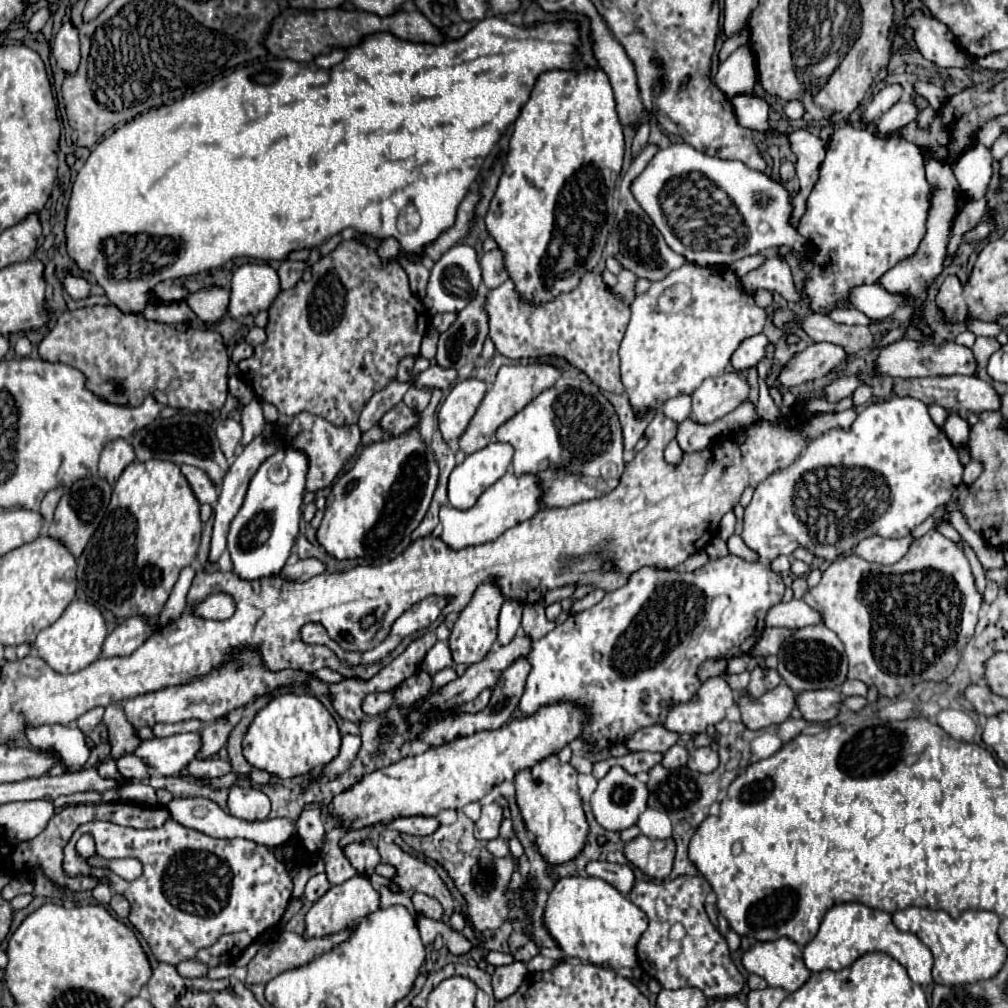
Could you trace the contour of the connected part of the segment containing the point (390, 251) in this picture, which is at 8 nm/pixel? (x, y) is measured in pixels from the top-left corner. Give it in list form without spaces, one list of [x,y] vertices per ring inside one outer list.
[[[386,239],[378,247],[378,257],[382,259],[382,263],[388,263],[390,259],[398,259],[400,253],[402,253],[402,249],[400,249],[396,239]]]

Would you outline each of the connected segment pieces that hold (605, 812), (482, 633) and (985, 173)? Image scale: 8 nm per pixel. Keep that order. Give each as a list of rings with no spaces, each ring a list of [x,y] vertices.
[[[612,767],[606,773],[606,777],[598,781],[598,787],[590,797],[590,805],[596,821],[608,831],[622,831],[632,827],[638,821],[640,813],[646,811],[646,801],[648,801],[646,785],[640,783],[634,775],[626,773],[622,767]]]
[[[486,581],[482,585],[478,585],[478,589],[474,591],[470,603],[462,609],[458,621],[454,623],[454,629],[450,633],[450,651],[454,657],[454,663],[478,663],[486,657],[486,653],[490,651],[492,643],[496,641],[496,627],[498,627],[498,613],[500,607],[504,603],[504,595],[498,589],[498,585],[494,581]]]
[[[974,143],[952,163],[952,171],[968,201],[982,199],[988,189],[988,181],[992,177],[990,149],[980,143]]]

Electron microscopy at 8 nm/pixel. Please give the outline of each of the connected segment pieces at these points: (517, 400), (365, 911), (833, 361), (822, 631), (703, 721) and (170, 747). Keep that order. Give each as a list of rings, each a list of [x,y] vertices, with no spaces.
[[[528,363],[528,365],[504,365],[504,367],[500,367],[496,381],[492,383],[490,391],[482,399],[476,415],[472,417],[472,421],[466,429],[466,433],[458,439],[462,451],[466,455],[470,455],[470,453],[486,447],[494,439],[494,433],[502,423],[506,423],[510,417],[514,417],[518,411],[522,411],[544,389],[550,389],[560,377],[562,377],[562,371],[550,363]]]
[[[354,875],[342,885],[332,885],[320,899],[314,901],[312,909],[306,913],[306,935],[308,937],[326,937],[332,933],[338,933],[346,927],[352,927],[358,923],[358,919],[378,911],[380,907],[380,895],[370,885],[370,879],[364,875]]]
[[[812,343],[798,357],[790,359],[780,373],[784,387],[800,385],[824,377],[830,369],[838,367],[846,359],[846,351],[834,343]]]
[[[826,625],[802,627],[796,635],[788,637],[778,651],[778,673],[782,681],[794,691],[810,691],[810,689],[838,689],[846,681],[848,659],[844,653],[844,645]]]
[[[712,677],[696,691],[688,703],[672,705],[664,727],[676,733],[696,735],[726,717],[726,709],[734,705],[734,691],[724,677]]]
[[[178,733],[164,739],[142,741],[134,755],[142,757],[160,775],[180,775],[202,749],[200,733]]]

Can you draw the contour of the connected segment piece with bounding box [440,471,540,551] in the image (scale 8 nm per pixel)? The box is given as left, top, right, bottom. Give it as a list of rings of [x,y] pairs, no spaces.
[[[508,471],[502,479],[490,485],[480,495],[476,505],[470,507],[468,511],[458,511],[450,505],[442,505],[440,507],[440,525],[442,525],[440,539],[454,551],[470,547],[470,545],[490,543],[496,537],[500,537],[506,529],[526,519],[532,519],[536,511],[540,511],[540,489],[536,487],[536,477],[534,475],[516,477],[512,471]]]

